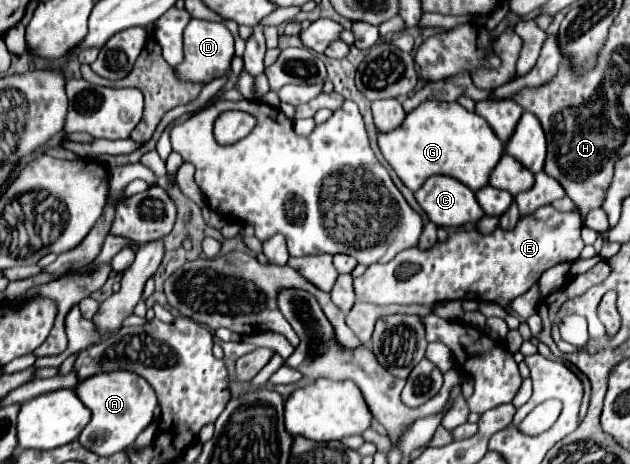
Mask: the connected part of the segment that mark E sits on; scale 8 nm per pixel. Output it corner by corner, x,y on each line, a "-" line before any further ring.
542,206
528,216
520,216
516,228
508,232
504,232
502,228
496,228
492,234
480,234
478,230
452,232
448,234
446,242
436,242
428,250
420,250
418,246
414,246
396,254
386,264
368,266
366,272
354,280
356,298
360,302
372,304
436,304
442,300
478,300
508,308
514,298
522,296
536,284
542,272
546,272
556,264
572,262
580,256
584,248
580,230
582,222
578,212
562,214
556,212
552,206

